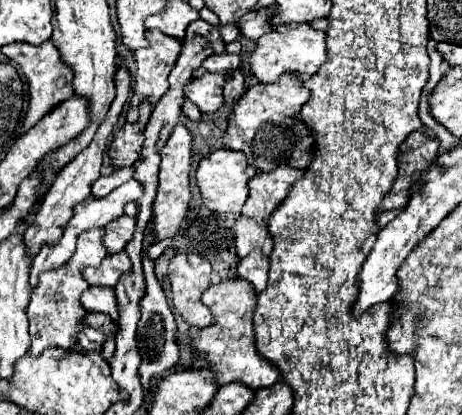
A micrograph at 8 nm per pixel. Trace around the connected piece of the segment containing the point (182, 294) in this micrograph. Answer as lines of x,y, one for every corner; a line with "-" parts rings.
178,253
178,255
174,255
170,259
168,279
170,279
170,291
172,291
172,309
174,309
174,313
178,313
192,327
208,327
208,325
212,325
212,315
210,315
208,307
200,301
200,295
210,285
210,273
212,273
210,263
200,255

